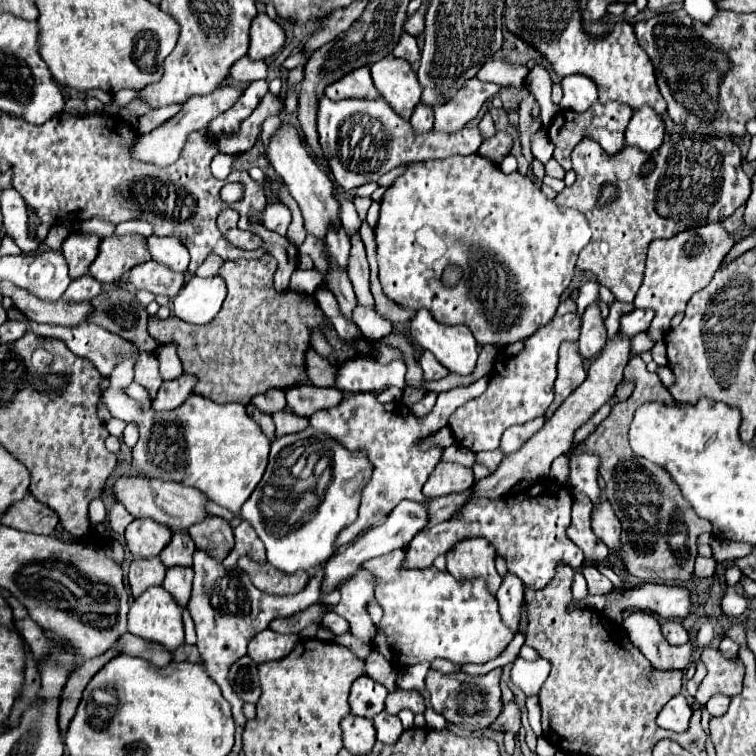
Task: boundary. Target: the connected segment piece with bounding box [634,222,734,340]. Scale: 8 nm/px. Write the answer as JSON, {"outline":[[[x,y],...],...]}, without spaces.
{"outline":[[[720,222],[704,224],[700,228],[692,228],[690,232],[682,232],[670,240],[654,240],[650,244],[644,282],[636,294],[634,304],[640,308],[656,310],[652,326],[646,330],[652,340],[662,340],[664,334],[670,330],[672,316],[676,312],[684,312],[692,294],[710,284],[712,276],[716,274],[732,246],[734,238],[722,228]]]}

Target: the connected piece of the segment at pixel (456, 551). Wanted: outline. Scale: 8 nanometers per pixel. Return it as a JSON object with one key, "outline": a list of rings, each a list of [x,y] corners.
{"outline":[[[466,538],[446,554],[446,570],[456,578],[484,578],[496,592],[502,578],[494,568],[494,546],[486,538]]]}

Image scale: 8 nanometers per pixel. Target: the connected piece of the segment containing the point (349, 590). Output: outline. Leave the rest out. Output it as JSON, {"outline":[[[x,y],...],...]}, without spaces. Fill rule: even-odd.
{"outline":[[[358,570],[352,578],[348,578],[340,588],[340,602],[336,606],[330,606],[328,612],[336,612],[342,618],[348,620],[352,636],[372,642],[376,626],[372,624],[366,604],[374,598],[374,578],[366,570]]]}

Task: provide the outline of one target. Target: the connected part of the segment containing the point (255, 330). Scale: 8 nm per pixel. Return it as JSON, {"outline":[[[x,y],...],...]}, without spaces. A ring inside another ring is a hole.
{"outline":[[[262,256],[258,260],[238,258],[238,260],[230,260],[230,262],[222,264],[218,274],[228,284],[228,296],[222,304],[222,310],[214,316],[212,322],[208,322],[204,326],[188,324],[176,316],[170,316],[166,320],[160,320],[156,316],[150,318],[148,334],[158,342],[158,348],[166,346],[170,342],[176,344],[176,352],[178,352],[178,358],[184,366],[184,372],[198,378],[198,384],[194,386],[192,394],[210,398],[218,404],[240,402],[246,406],[246,404],[250,404],[252,396],[264,394],[266,390],[272,390],[272,388],[286,390],[286,388],[294,388],[294,386],[302,386],[302,384],[312,384],[308,374],[306,374],[306,354],[310,350],[310,334],[314,328],[320,328],[324,332],[328,344],[332,346],[332,352],[328,356],[330,364],[340,366],[346,360],[352,360],[356,356],[372,358],[376,354],[374,342],[370,342],[368,338],[358,338],[354,344],[342,342],[338,338],[338,334],[326,322],[314,294],[302,294],[302,292],[294,292],[294,290],[278,292],[274,288],[274,282],[272,282],[276,266],[278,264],[272,256]]]}

